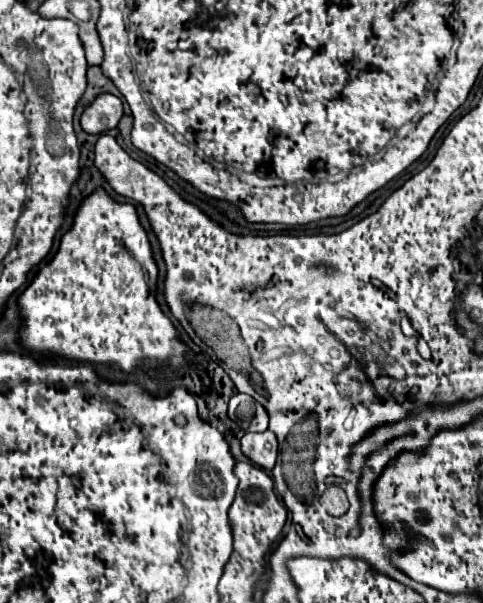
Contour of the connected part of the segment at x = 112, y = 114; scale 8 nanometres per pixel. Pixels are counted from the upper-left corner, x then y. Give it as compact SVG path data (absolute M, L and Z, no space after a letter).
M100 94L90 104L90 108L86 108L86 112L80 118L80 124L84 132L98 136L108 130L114 130L122 116L124 116L122 102L112 94Z

